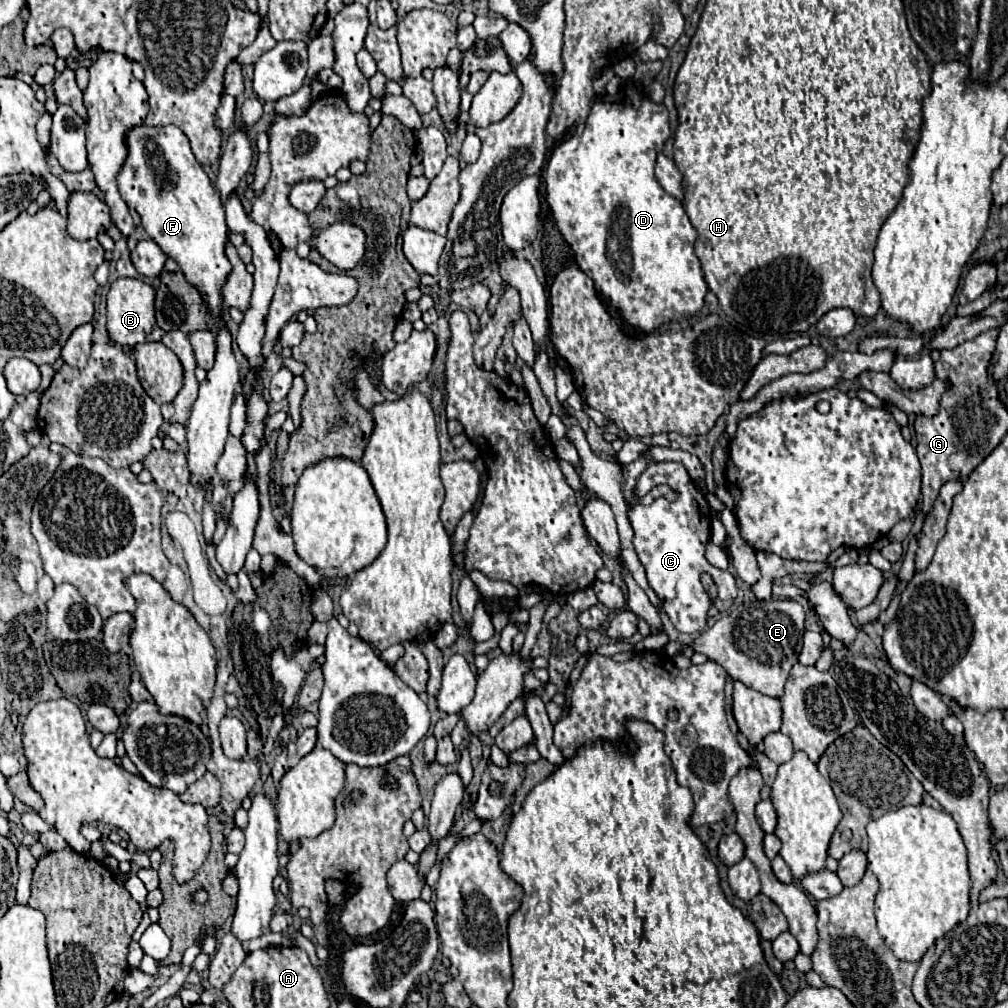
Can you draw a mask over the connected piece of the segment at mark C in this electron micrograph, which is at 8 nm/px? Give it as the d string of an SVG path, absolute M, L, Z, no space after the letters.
M651 462L645 472L639 476L637 480L637 496L645 496L647 492L651 492L655 486L659 484L667 484L675 494L677 494L677 500L669 502L667 498L659 498L655 500L653 504L649 506L633 506L629 510L629 520L631 520L631 526L633 526L633 532L635 532L635 538L633 538L633 544L635 544L635 550L637 550L637 556L641 560L641 564L645 566L645 572L647 572L647 580L651 584L651 588L657 592L657 596L661 598L663 602L663 610L667 612L667 616L671 616L671 622L675 624L675 628L679 632L687 632L687 634L693 634L693 632L703 632L707 628L707 610L711 606L711 598L707 596L703 584L701 584L701 574L711 574L717 588L719 588L719 600L723 602L723 606L731 600L723 598L723 592L735 592L737 596L737 586L735 586L735 578L729 574L729 572L723 572L715 566L711 566L705 558L705 546L711 538L711 508L703 496L703 492L695 486L695 482L689 478L687 470L683 464L679 462Z

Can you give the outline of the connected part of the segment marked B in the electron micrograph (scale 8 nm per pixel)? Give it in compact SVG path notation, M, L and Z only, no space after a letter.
M119 278L111 284L111 290L107 294L107 330L109 338L119 346L137 346L139 342L147 340L147 334L151 332L155 324L155 290L145 284L143 280L133 278Z

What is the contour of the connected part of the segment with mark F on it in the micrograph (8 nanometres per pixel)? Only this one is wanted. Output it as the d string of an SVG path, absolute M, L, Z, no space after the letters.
M135 126L127 134L127 160L121 168L121 174L117 174L119 192L129 208L133 208L141 216L141 226L149 234L151 240L155 240L161 250L173 258L179 268L183 270L185 278L197 286L207 300L207 306L213 314L221 316L221 286L231 272L231 264L225 258L225 244L227 244L227 232L225 226L225 208L221 204L219 194L215 192L213 184L209 182L207 174L201 170L199 162L195 160L187 136L177 126Z

